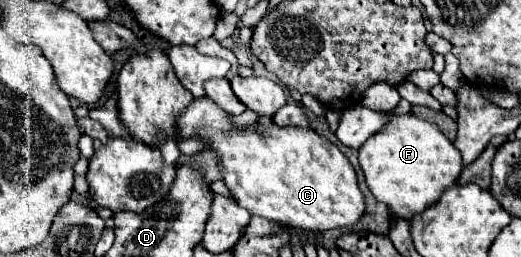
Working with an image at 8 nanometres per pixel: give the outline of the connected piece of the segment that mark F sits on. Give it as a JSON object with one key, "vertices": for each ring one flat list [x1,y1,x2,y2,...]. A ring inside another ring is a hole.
{"vertices":[[412,113,394,115,358,149,358,161,372,195,402,219,410,219,434,205,440,195,458,181,464,167,460,151,442,131]]}

